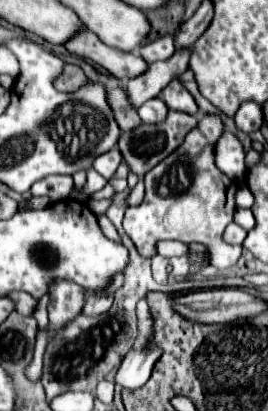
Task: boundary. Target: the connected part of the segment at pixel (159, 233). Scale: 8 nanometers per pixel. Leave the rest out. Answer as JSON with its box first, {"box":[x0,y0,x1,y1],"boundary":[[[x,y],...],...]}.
{"box":[124,115,242,269],"boundary":[[[202,115],[198,127],[186,135],[184,143],[142,177],[146,185],[144,201],[138,207],[128,207],[124,215],[124,231],[136,245],[136,251],[140,251],[140,257],[152,259],[158,241],[178,239],[182,243],[206,245],[212,261],[224,265],[224,269],[240,259],[242,247],[222,241],[222,233],[236,209],[236,183],[214,165],[214,143],[222,133],[224,125],[220,117]]]}

